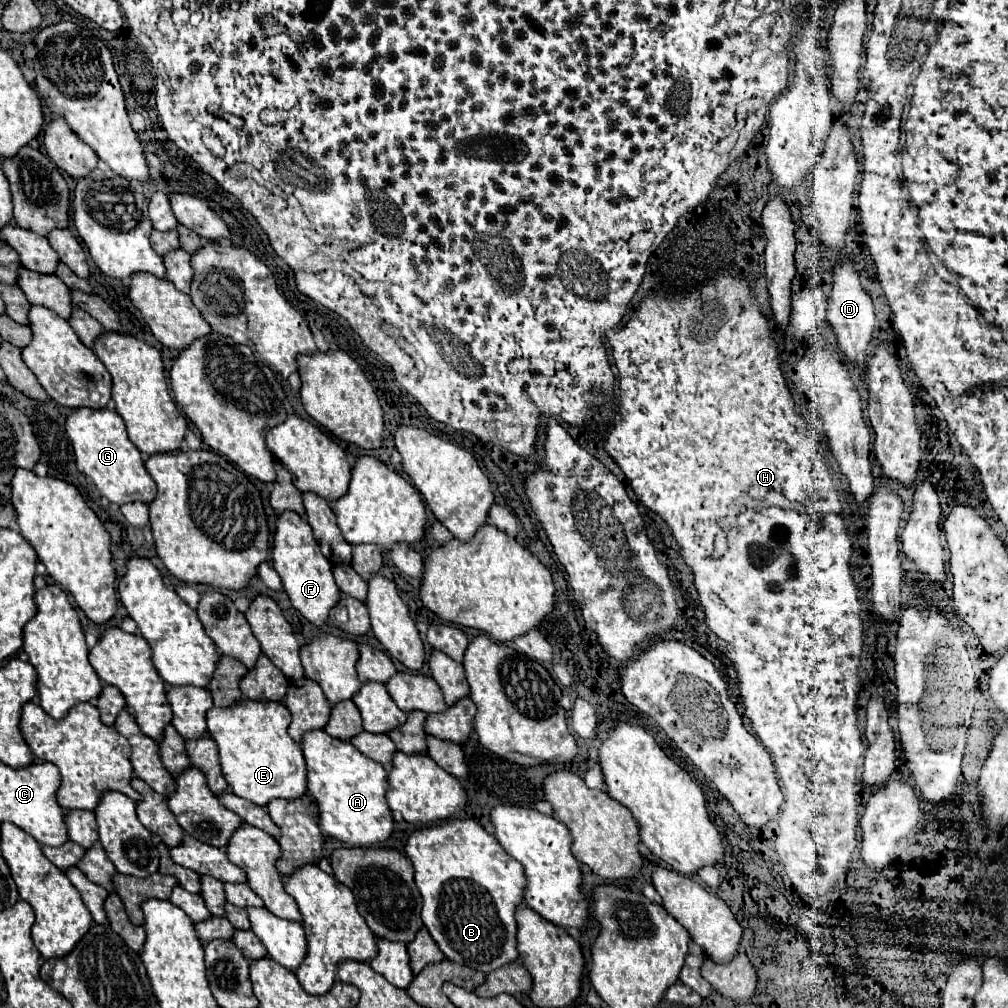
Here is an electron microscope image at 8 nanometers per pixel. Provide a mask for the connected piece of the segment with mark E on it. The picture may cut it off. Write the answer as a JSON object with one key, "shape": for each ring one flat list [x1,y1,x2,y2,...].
{"shape":[[241,700,229,708,211,708,207,712,207,728,219,746,223,776,233,794,267,806,275,798,299,798,307,794,307,766,301,746,291,740,287,728,291,712,281,702]]}

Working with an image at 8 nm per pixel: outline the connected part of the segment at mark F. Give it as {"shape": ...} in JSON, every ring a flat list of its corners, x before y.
{"shape":[[285,512,277,518,277,532,271,550,273,568,283,580,283,590,287,592,295,610,299,610,313,626,321,628,329,620,331,608,339,602,341,592,333,580,333,564,321,554,319,544,313,538,311,526,305,518,295,512]]}

